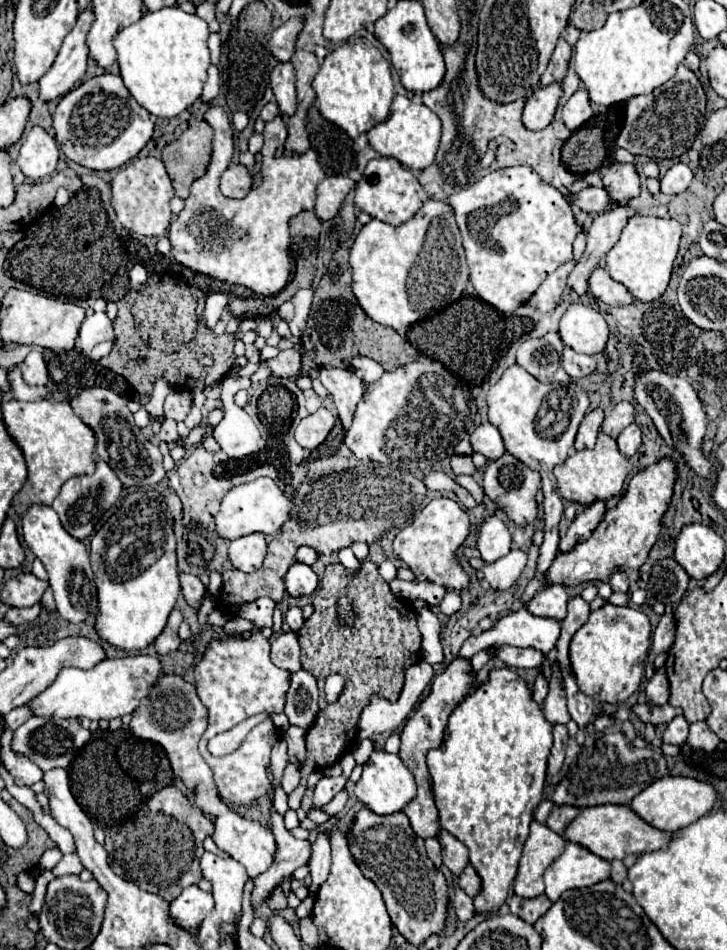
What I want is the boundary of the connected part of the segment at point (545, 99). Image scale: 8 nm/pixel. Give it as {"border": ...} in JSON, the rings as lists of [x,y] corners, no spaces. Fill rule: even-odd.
{"border":[[[558,83],[534,89],[524,105],[524,115],[522,115],[524,127],[530,131],[548,127],[550,121],[554,119],[560,97],[562,97],[562,87]]]}

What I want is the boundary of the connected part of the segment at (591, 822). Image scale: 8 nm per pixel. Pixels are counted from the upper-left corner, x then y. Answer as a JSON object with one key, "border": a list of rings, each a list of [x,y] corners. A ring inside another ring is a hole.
{"border":[[[628,805],[588,807],[570,823],[564,837],[568,841],[576,841],[576,843],[592,849],[592,853],[596,853],[596,855],[600,855],[608,861],[624,859],[626,853],[632,855],[632,853],[650,853],[650,851],[656,851],[656,849],[666,849],[668,843],[672,841],[672,833],[648,825]]]}

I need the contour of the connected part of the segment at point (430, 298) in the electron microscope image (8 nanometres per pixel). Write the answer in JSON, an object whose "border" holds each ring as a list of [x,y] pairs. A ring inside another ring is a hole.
{"border":[[[428,199],[420,211],[402,225],[388,225],[384,221],[372,219],[356,235],[354,245],[350,247],[350,265],[352,265],[352,289],[360,307],[376,323],[392,327],[404,333],[412,323],[426,319],[446,305],[458,301],[468,285],[468,265],[464,257],[462,237],[454,219],[454,209],[446,201]]]}

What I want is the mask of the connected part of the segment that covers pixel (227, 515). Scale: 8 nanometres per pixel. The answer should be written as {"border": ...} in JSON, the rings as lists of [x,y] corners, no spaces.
{"border":[[[258,477],[250,483],[236,485],[226,493],[226,497],[222,499],[220,513],[216,515],[216,527],[224,539],[238,539],[256,531],[264,535],[276,535],[290,519],[290,509],[292,499],[282,493],[282,489],[270,477]]]}

